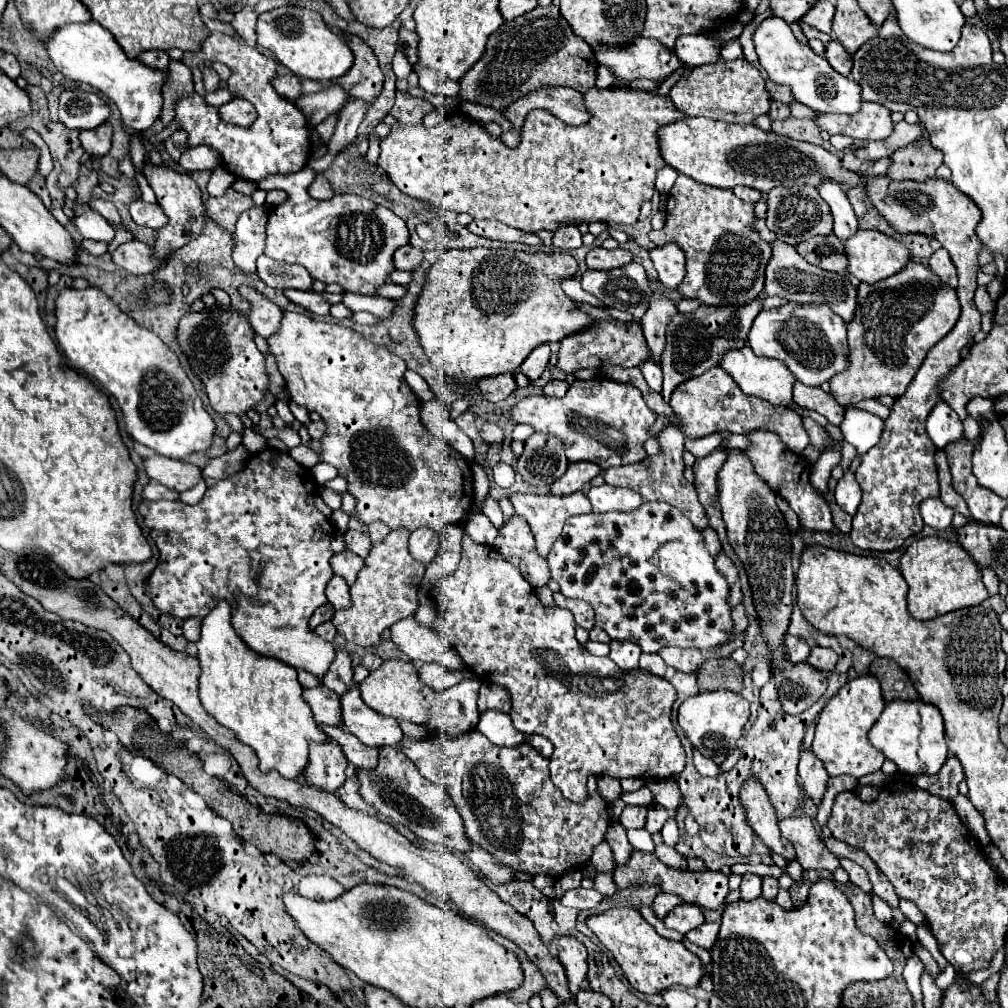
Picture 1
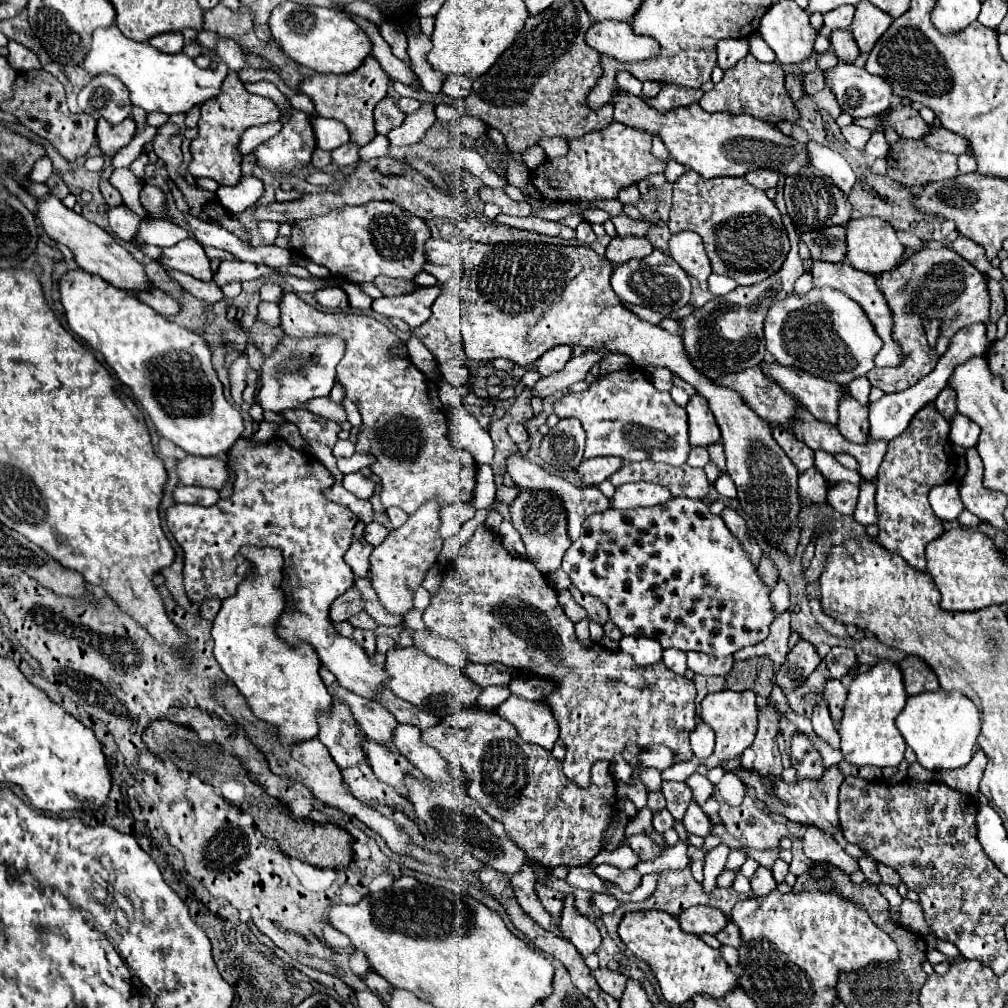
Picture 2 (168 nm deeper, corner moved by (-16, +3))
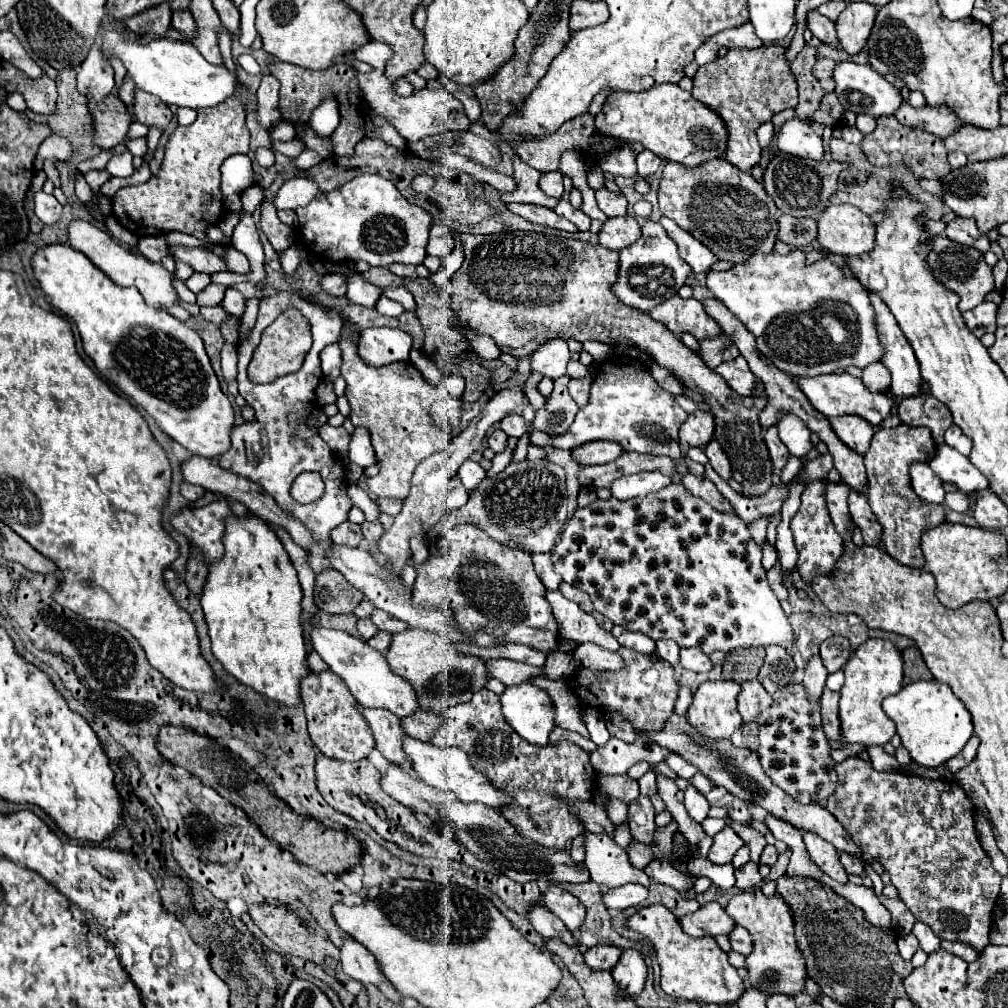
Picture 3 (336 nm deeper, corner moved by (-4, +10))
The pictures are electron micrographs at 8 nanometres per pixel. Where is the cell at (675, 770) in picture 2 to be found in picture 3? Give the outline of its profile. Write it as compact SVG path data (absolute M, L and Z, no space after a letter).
M732 680L700 684L688 708L688 718L694 728L714 740L730 738L742 726L742 716L736 710L738 692L740 684Z

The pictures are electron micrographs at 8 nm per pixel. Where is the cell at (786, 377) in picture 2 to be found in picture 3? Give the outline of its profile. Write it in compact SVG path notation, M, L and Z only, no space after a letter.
M824 374L824 376L814 376L814 378L798 378L798 386L808 396L810 404L816 410L820 410L826 418L854 414L854 416L864 418L868 424L876 428L896 412L896 402L892 396L882 394L882 392L870 392L862 384L860 378L854 378L850 374Z

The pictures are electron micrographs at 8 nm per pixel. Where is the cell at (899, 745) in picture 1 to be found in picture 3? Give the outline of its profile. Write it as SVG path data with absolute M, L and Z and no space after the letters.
M936 680L912 682L904 686L898 694L886 698L882 702L882 708L896 722L902 746L910 752L912 760L928 768L936 768L956 756L974 732L972 716L964 702L958 700L946 684L940 684Z

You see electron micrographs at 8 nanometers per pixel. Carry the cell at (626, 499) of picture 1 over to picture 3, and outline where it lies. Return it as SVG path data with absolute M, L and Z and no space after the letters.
M638 472L632 476L622 476L620 480L614 480L610 490L614 498L628 500L628 498L646 496L650 492L658 492L666 488L670 482L672 480L660 472Z

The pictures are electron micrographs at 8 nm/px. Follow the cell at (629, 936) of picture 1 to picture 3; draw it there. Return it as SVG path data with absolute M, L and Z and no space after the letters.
M652 904L638 910L630 920L628 926L640 932L642 936L650 938L656 948L656 956L662 968L662 990L672 998L694 1000L704 1004L736 1004L736 1000L744 994L746 986L738 970L728 962L728 954L716 944L714 938L692 938L682 932L680 922L668 908L662 904Z

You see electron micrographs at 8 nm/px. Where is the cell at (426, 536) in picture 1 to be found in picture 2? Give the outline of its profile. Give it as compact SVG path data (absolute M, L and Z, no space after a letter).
M454 503L452 507L444 507L440 509L440 529L438 529L438 535L442 539L448 539L452 535L458 533L460 525L466 521L466 519L472 519L474 517L474 511L470 503Z

